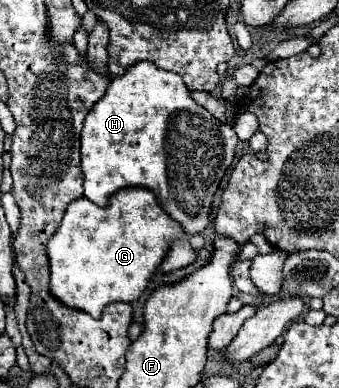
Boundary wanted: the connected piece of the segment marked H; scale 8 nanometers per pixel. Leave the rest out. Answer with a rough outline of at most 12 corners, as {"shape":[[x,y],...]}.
{"shape":[[152,62],[82,128],[84,196],[146,188],[176,220],[196,262],[238,136]]}

